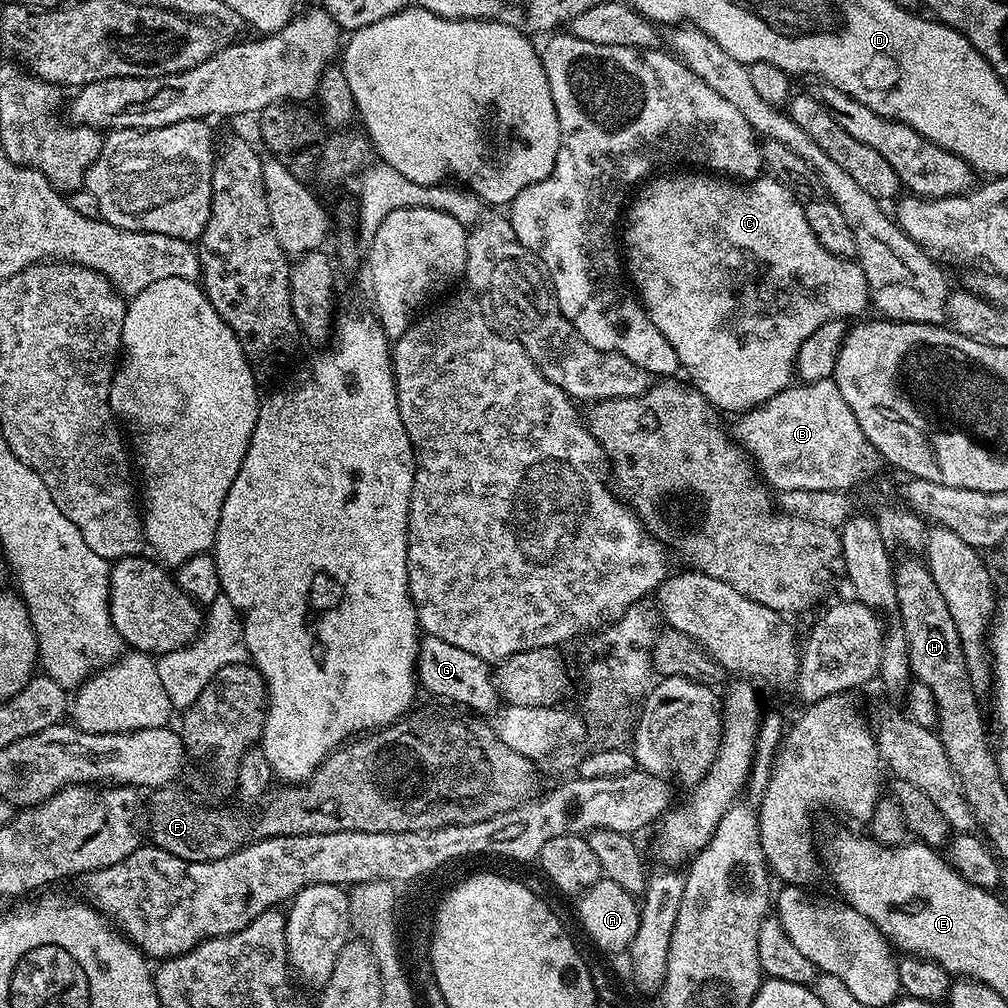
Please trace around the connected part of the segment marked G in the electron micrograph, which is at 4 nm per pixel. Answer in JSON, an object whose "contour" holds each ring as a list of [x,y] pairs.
{"contour":[[[433,635],[421,637],[419,658],[417,660],[417,681],[432,694],[462,704],[476,712],[477,715],[495,713],[500,706],[499,692],[496,688],[493,671],[487,661],[470,654],[469,651],[459,650],[448,642]]]}

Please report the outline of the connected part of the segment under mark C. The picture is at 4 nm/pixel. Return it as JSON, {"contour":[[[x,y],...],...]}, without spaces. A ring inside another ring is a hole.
{"contour":[[[680,170],[669,171],[672,172],[669,176],[653,175],[639,189],[639,192],[641,191],[640,197],[636,201],[634,201],[635,199],[631,201],[631,204],[633,203],[632,209],[630,209],[631,204],[627,209],[628,225],[624,228],[624,252],[628,255],[626,272],[643,303],[644,311],[648,313],[654,326],[658,326],[658,330],[664,335],[666,342],[670,342],[670,346],[674,346],[680,359],[681,369],[685,373],[688,371],[689,377],[687,376],[687,379],[691,381],[696,391],[703,394],[711,402],[712,407],[717,410],[725,408],[728,412],[743,414],[749,408],[765,404],[767,400],[774,398],[793,383],[798,350],[802,346],[802,342],[806,342],[806,338],[810,338],[814,327],[812,312],[816,312],[815,319],[817,321],[823,322],[844,320],[849,318],[848,316],[860,318],[865,315],[864,311],[869,311],[870,297],[866,274],[862,274],[862,266],[855,259],[835,256],[830,254],[830,250],[822,247],[818,238],[814,238],[814,230],[810,230],[810,222],[806,222],[804,204],[801,201],[796,201],[797,193],[793,189],[787,188],[782,182],[772,179],[771,176],[764,174],[755,180],[737,182],[732,178],[705,174],[700,170],[676,171]]]}

